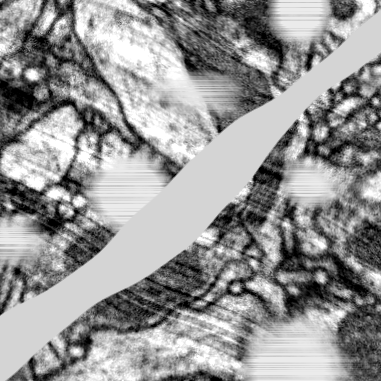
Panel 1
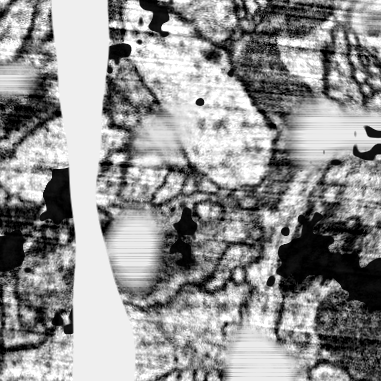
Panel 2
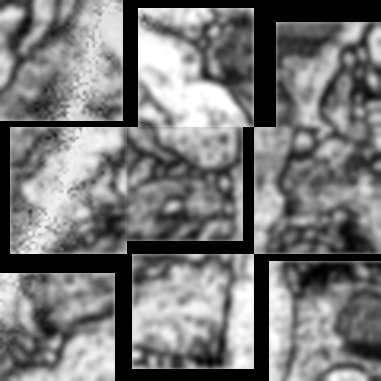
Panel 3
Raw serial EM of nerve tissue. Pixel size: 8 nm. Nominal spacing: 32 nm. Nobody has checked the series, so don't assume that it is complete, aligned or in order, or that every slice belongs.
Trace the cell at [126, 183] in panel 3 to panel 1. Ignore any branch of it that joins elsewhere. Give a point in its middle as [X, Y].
[115, 153]

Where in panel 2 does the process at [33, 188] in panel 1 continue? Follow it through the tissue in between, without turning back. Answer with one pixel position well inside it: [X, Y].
[49, 159]

